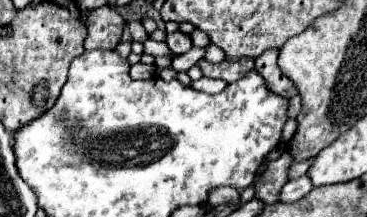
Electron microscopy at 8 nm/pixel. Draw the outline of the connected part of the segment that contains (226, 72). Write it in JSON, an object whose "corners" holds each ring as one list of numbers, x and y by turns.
{"corners":[[202,58,202,60,198,60,198,66,200,66,202,74,208,78,222,78,226,82,234,82,240,76,244,76,246,70,254,68,254,58,240,58,236,62,226,60,226,62,218,62,218,64,212,64,206,58]]}

